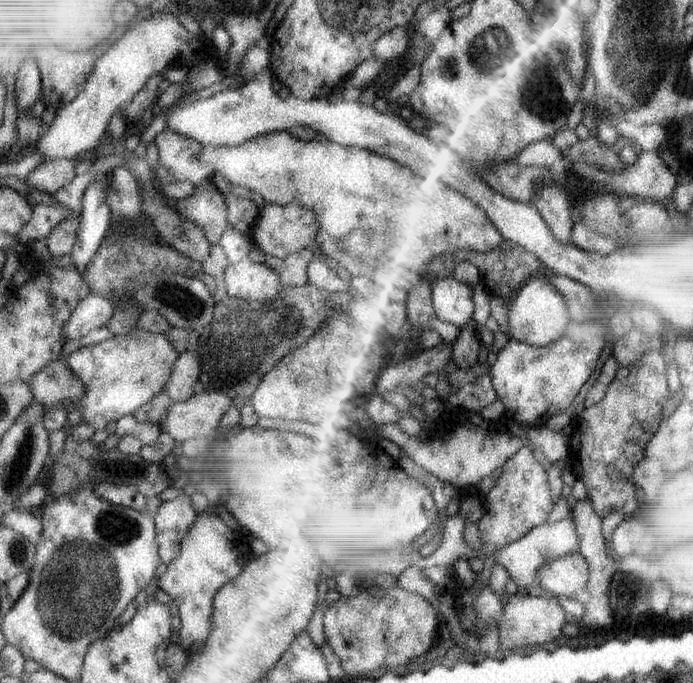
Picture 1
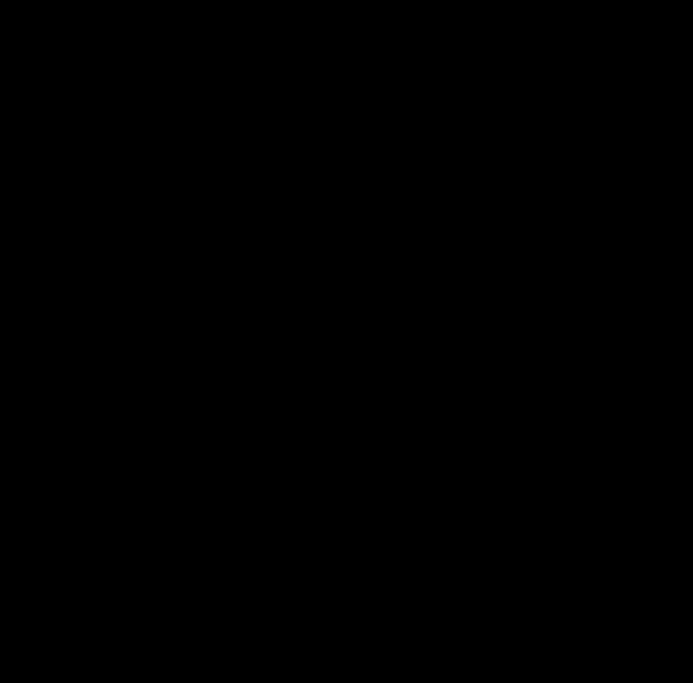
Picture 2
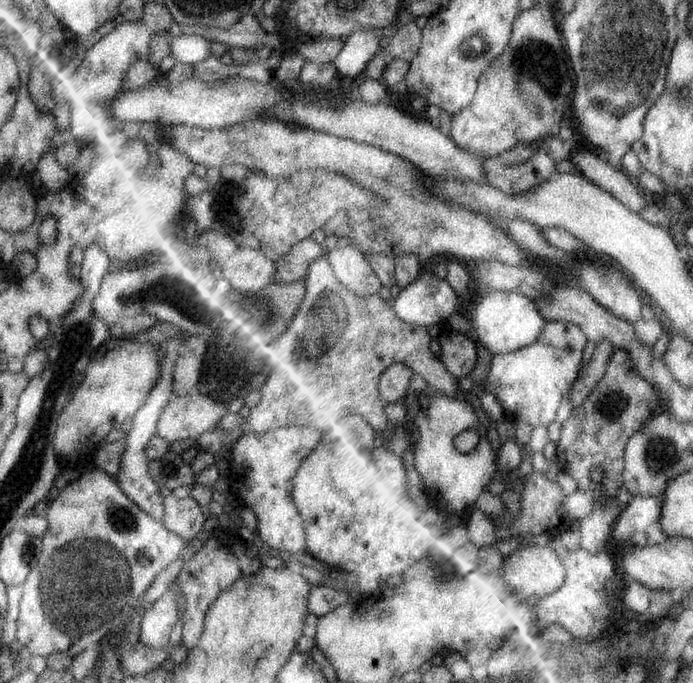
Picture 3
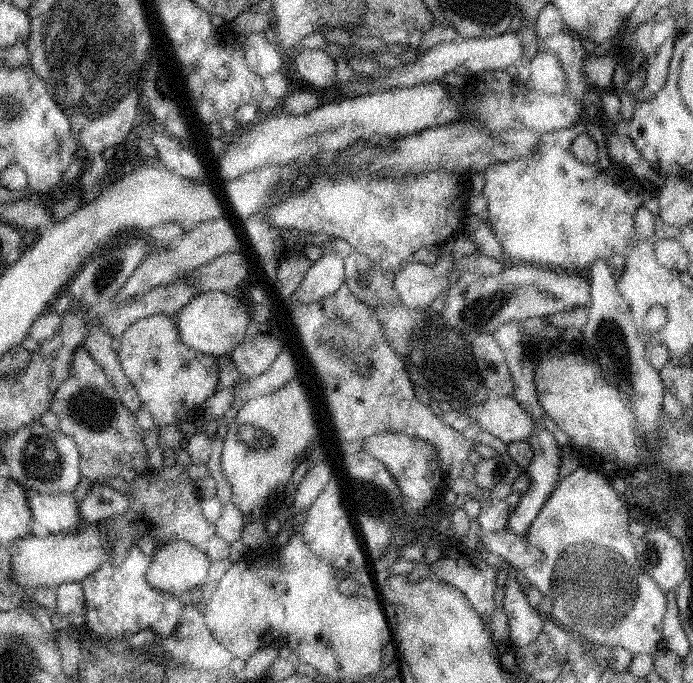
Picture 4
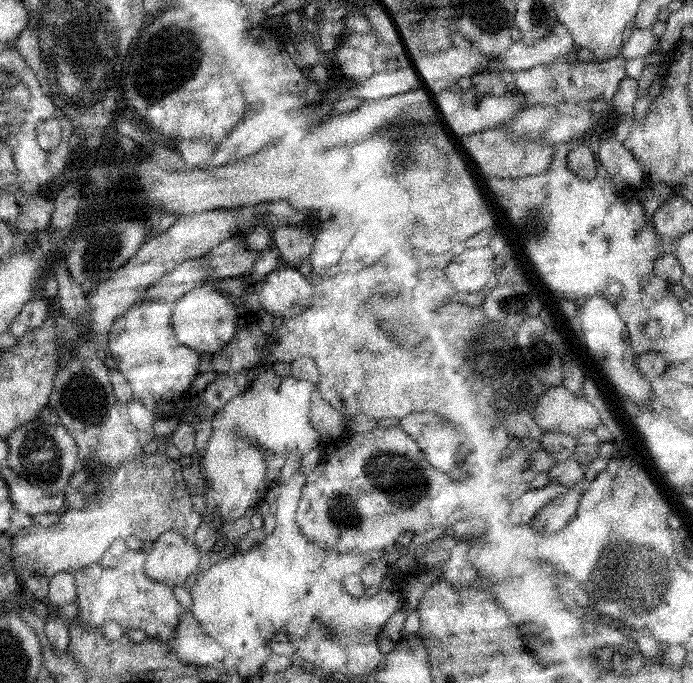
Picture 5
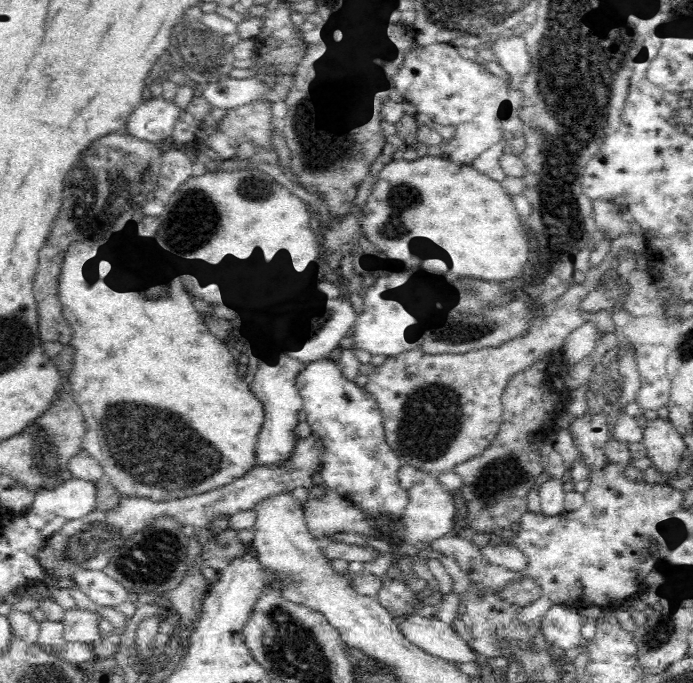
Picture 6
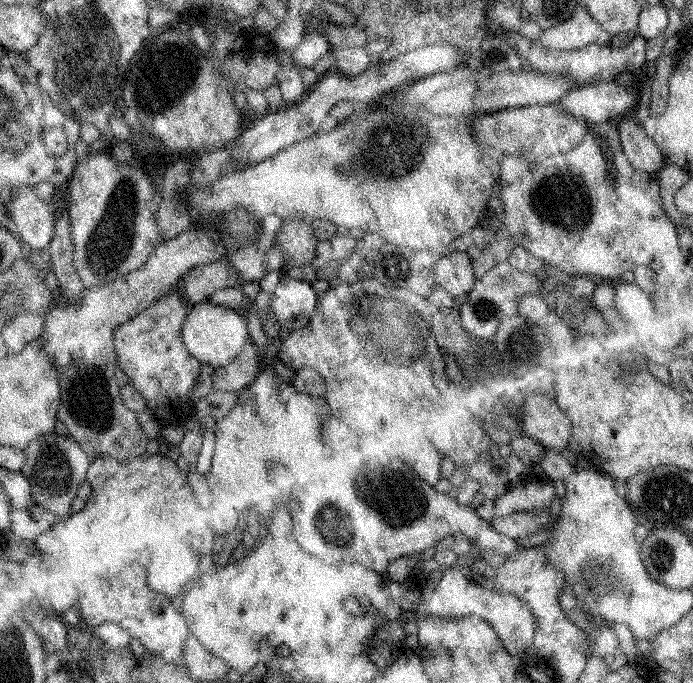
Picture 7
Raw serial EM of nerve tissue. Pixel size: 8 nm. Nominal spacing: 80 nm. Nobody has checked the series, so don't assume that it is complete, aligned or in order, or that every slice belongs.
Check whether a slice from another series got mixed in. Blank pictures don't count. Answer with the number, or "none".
6

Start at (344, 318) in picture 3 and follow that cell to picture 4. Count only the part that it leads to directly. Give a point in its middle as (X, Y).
(343, 392)

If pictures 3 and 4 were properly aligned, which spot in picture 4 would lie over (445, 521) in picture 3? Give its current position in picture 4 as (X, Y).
(262, 518)

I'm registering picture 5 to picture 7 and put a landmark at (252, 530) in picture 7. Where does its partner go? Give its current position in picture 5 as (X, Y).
(262, 516)

